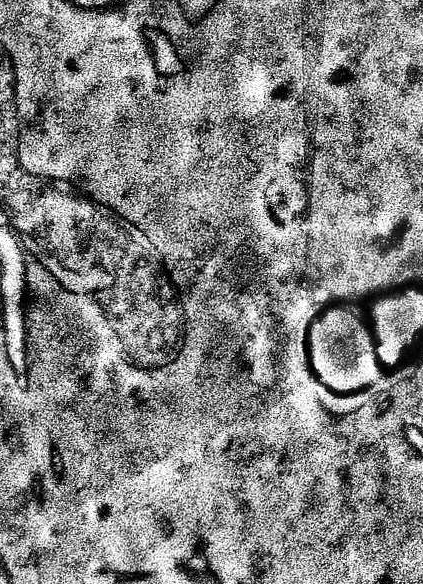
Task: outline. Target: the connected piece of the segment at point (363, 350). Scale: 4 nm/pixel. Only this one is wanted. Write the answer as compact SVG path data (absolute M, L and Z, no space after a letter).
M332 312L316 326L313 357L312 368L316 377L333 388L360 388L364 384L378 388L384 383L384 373L380 371L382 356L372 356L372 341L368 340L368 332L356 324L353 315L345 315L345 312Z

